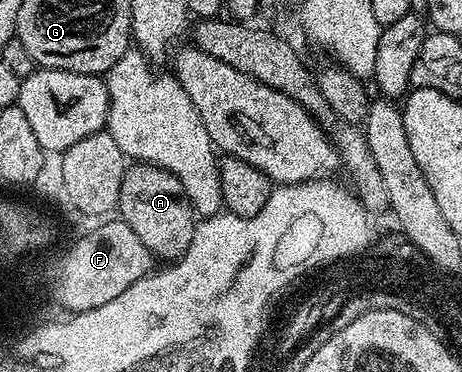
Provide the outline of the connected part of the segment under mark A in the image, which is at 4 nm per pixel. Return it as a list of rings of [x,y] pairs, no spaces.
[[[133,163],[125,171],[117,211],[138,240],[149,248],[155,259],[179,261],[193,240],[196,218],[185,190],[176,176],[148,163]]]

